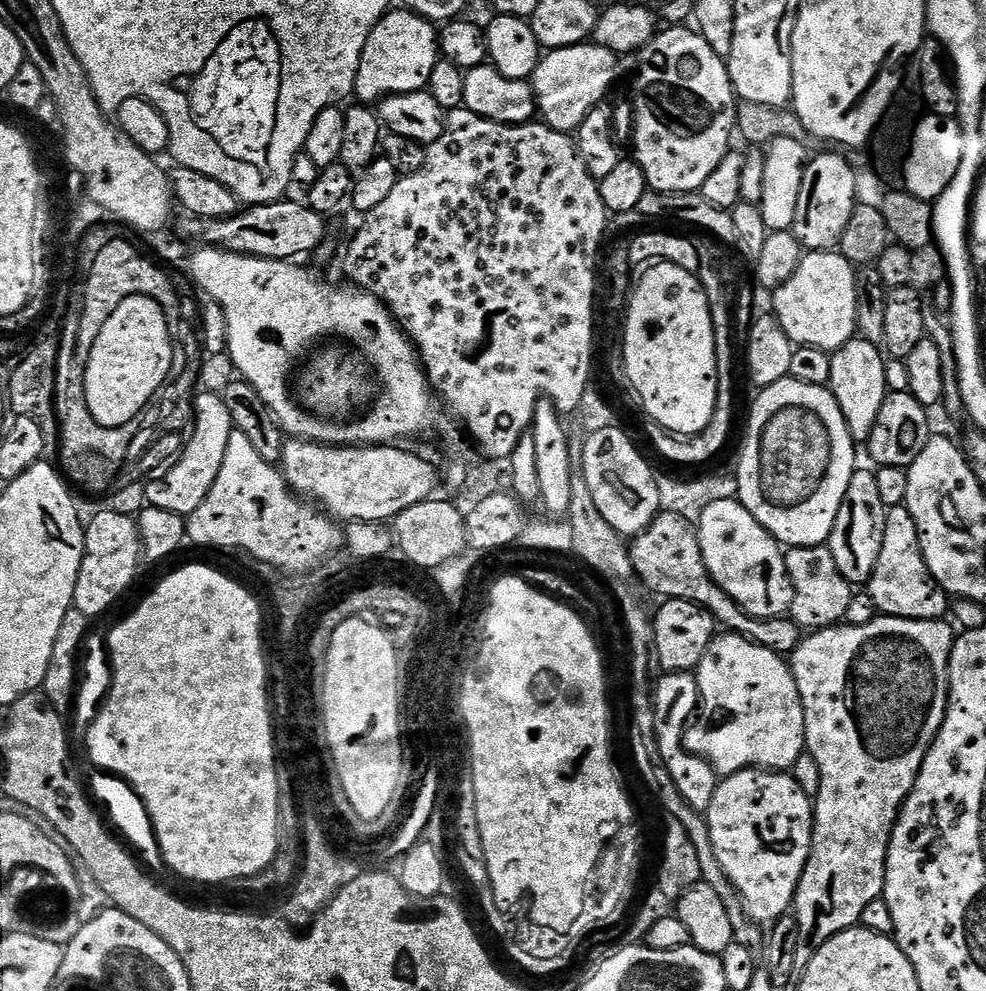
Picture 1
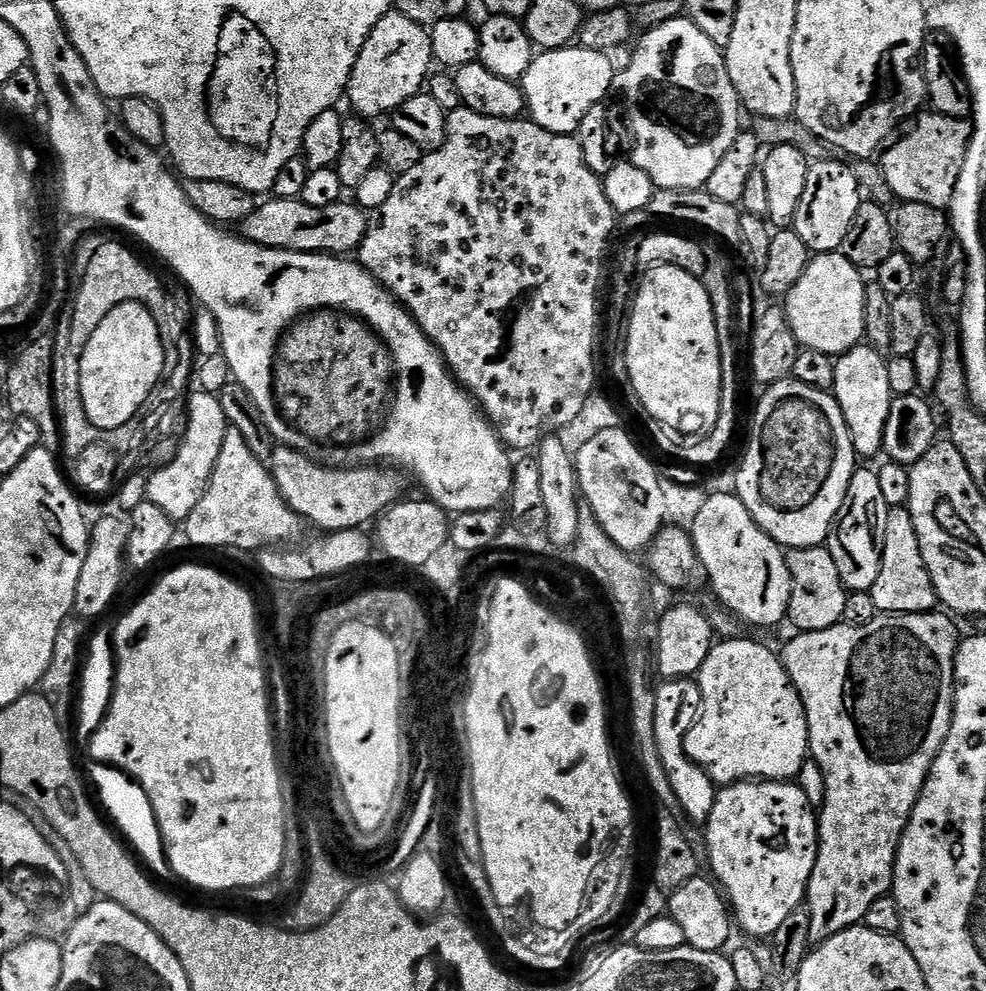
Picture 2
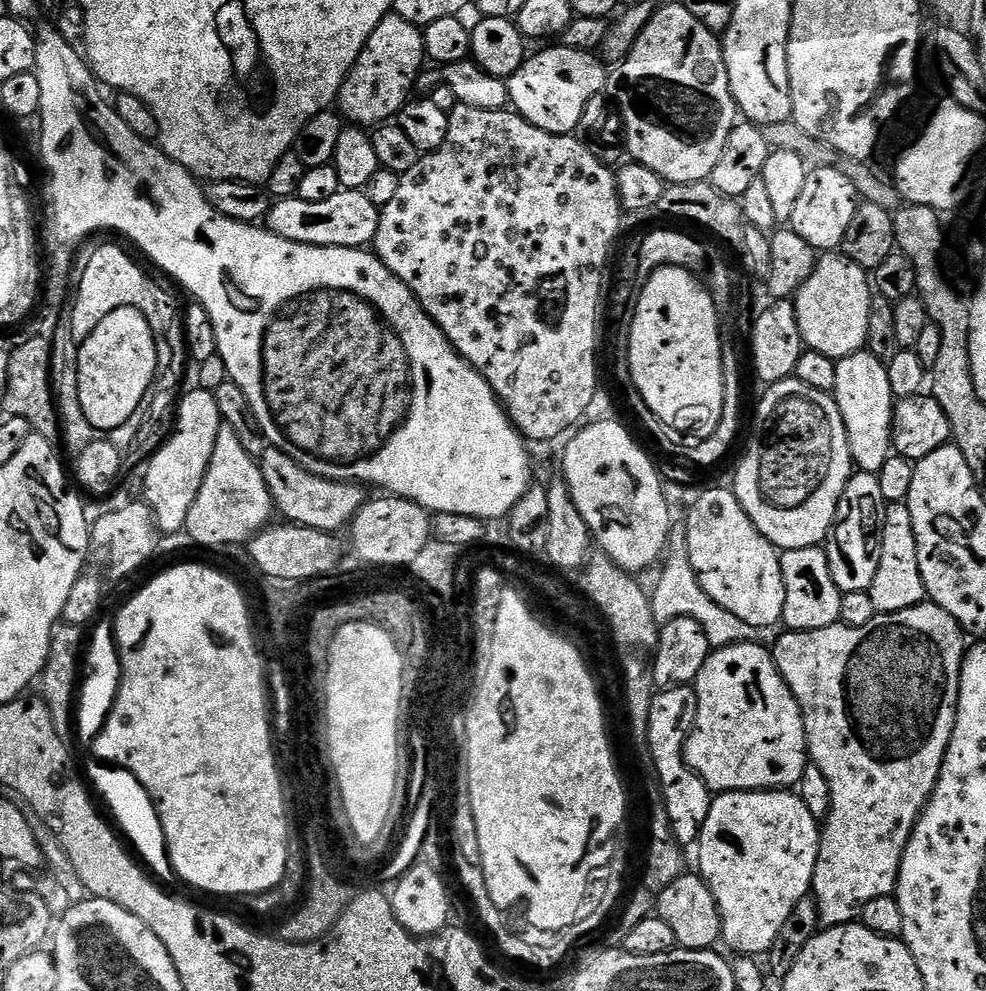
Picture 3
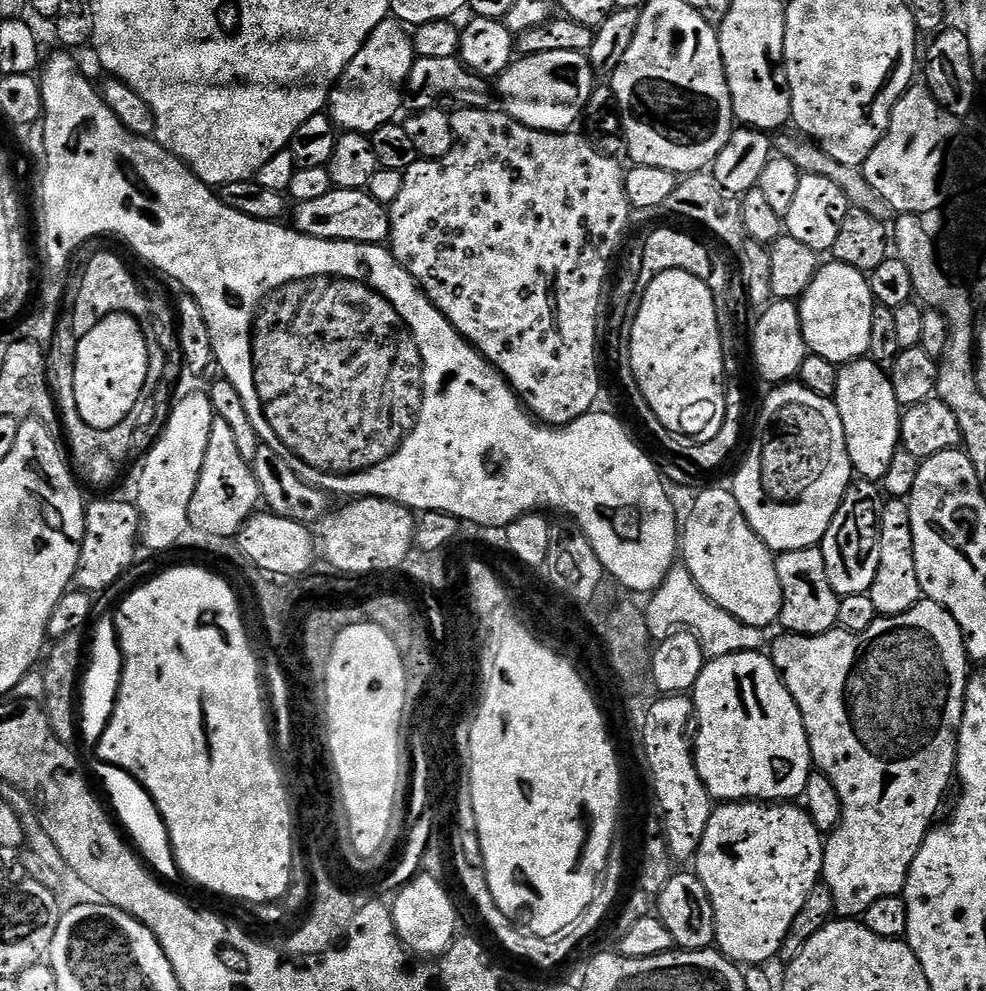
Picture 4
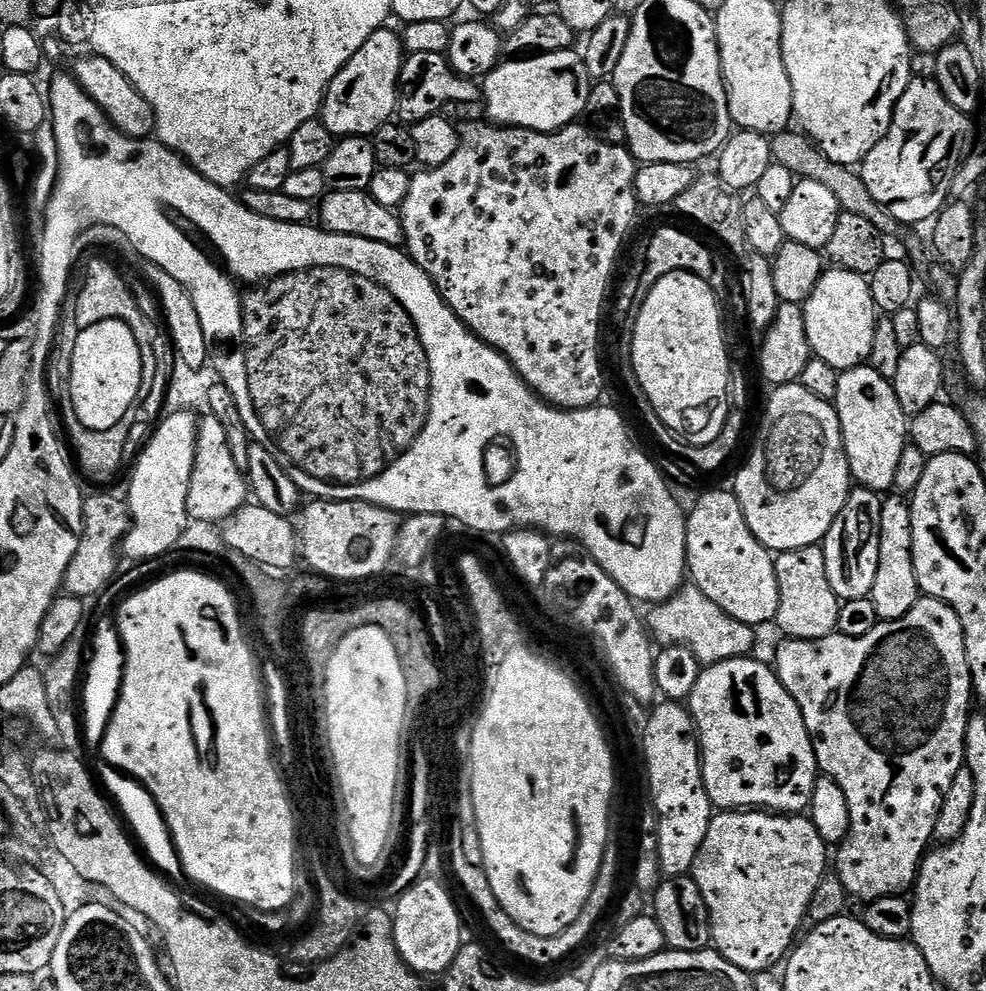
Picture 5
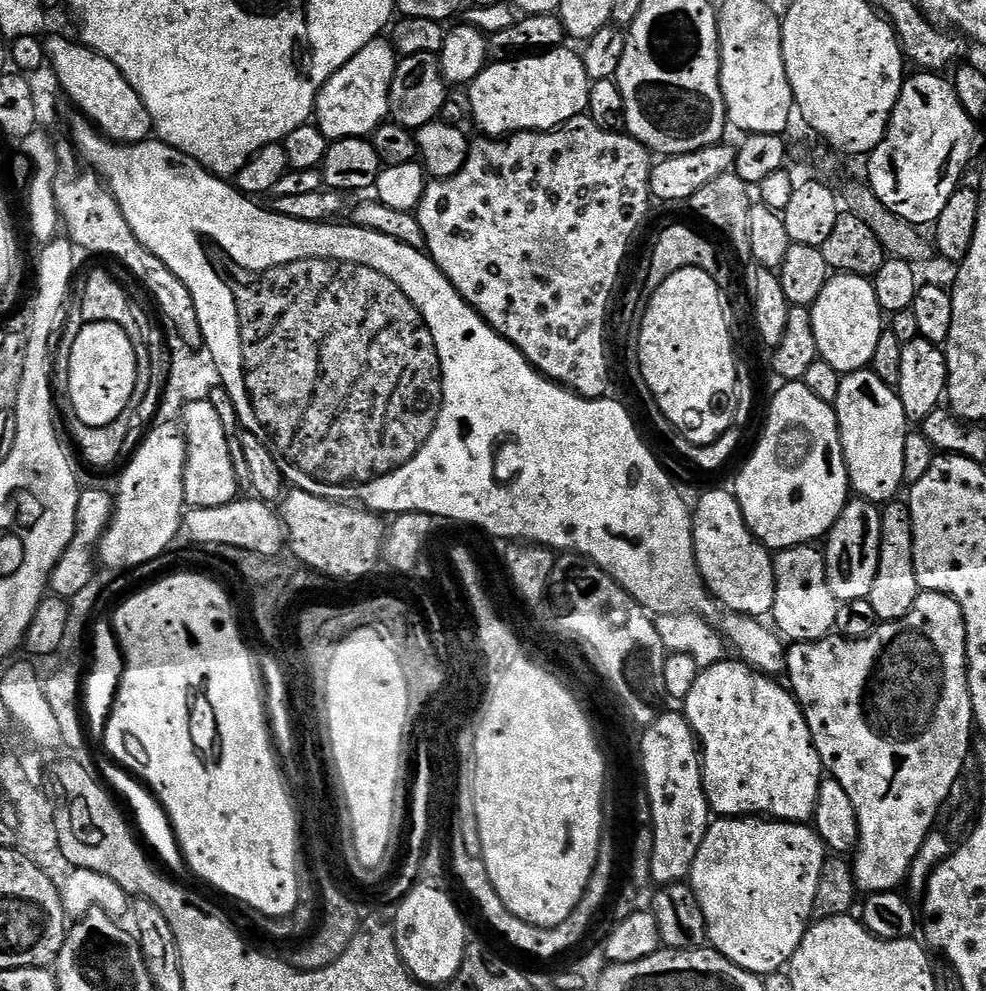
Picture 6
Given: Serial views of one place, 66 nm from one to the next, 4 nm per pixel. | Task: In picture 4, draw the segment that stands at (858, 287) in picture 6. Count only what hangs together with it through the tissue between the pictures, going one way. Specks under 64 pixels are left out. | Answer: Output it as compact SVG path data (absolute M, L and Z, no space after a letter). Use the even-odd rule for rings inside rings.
M835 262L821 263L820 269L816 271L814 282L804 295L800 297L800 317L802 318L802 334L808 343L809 353L813 356L826 358L830 363L843 366L868 356L870 346L870 318L874 301L872 298L872 286L869 277L863 272L854 270L854 266L837 264Z

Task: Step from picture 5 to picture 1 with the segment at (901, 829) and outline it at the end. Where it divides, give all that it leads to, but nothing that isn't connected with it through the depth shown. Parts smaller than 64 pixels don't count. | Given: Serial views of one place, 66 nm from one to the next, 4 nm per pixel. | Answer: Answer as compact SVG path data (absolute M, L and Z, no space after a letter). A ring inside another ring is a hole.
M880 614L866 626L845 623L843 626L813 631L811 634L805 635L801 639L800 645L790 653L792 677L798 686L798 694L804 711L806 752L807 755L814 758L814 762L818 762L818 770L820 771L820 789L814 798L814 811L812 813L812 849L810 850L810 858L802 870L802 878L798 882L794 901L794 915L798 922L798 954L794 954L794 966L797 973L804 973L806 966L810 966L810 958L814 958L814 954L830 938L834 938L839 932L844 932L848 928L857 927L862 918L862 910L866 910L868 903L883 897L888 843L892 837L896 820L900 817L900 807L906 802L906 798L922 770L922 762L926 758L934 738L940 732L944 715L948 709L948 663L954 639L954 631L952 632L948 623L947 619L911 620L910 618L894 618Z

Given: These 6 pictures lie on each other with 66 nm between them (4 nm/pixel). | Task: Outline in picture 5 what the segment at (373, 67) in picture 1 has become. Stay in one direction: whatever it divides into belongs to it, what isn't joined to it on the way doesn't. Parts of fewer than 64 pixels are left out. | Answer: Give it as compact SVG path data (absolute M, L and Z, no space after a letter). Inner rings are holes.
M385 26L370 34L366 46L362 46L362 50L358 50L358 54L346 62L334 82L330 82L318 116L334 138L368 138L393 119L396 111L396 87L406 53L403 39L397 33L395 36L390 29L391 27Z

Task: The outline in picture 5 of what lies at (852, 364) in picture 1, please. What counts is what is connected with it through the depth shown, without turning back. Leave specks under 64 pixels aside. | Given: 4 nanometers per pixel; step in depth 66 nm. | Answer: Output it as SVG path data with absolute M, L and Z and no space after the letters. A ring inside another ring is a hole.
M870 366L845 368L838 378L834 407L853 481L871 492L887 493L894 485L894 474L898 471L902 450L910 440L910 420L904 415L902 406L898 406L892 381L882 378L882 374Z

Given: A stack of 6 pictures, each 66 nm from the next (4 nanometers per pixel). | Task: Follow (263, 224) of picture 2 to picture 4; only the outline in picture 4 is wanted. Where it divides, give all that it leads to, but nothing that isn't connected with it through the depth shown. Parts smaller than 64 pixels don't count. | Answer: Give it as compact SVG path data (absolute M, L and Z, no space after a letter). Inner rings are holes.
M333 187L330 194L325 194L323 198L314 198L314 202L296 204L294 210L296 231L314 238L359 244L384 244L390 234L388 208L377 202L367 190Z

